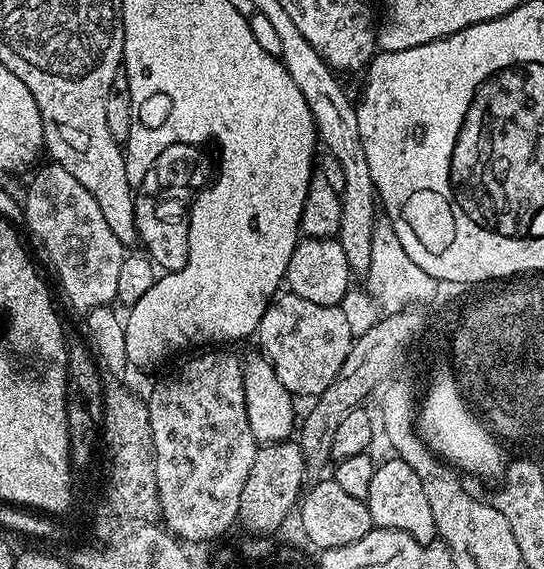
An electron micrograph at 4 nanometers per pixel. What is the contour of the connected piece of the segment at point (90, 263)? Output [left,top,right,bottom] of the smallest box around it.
[23,161,127,313]

